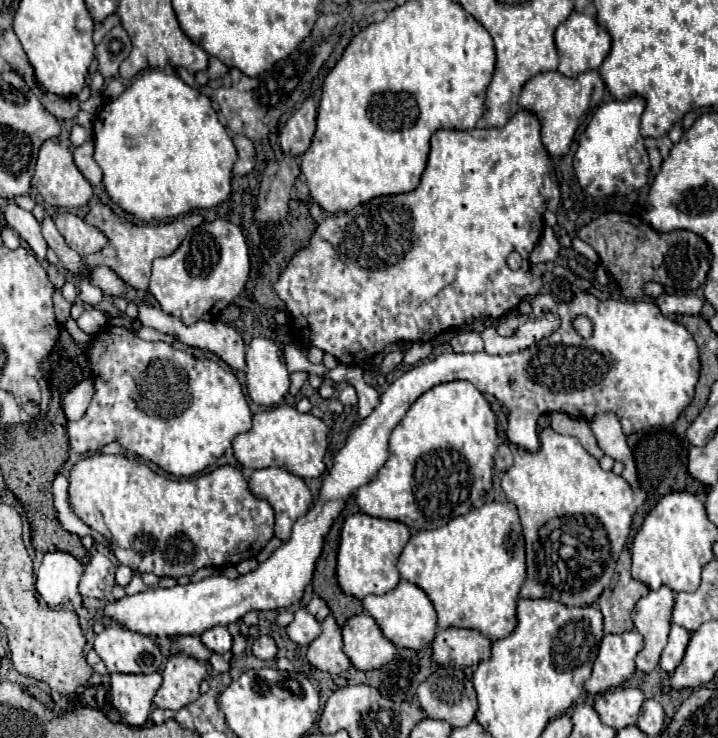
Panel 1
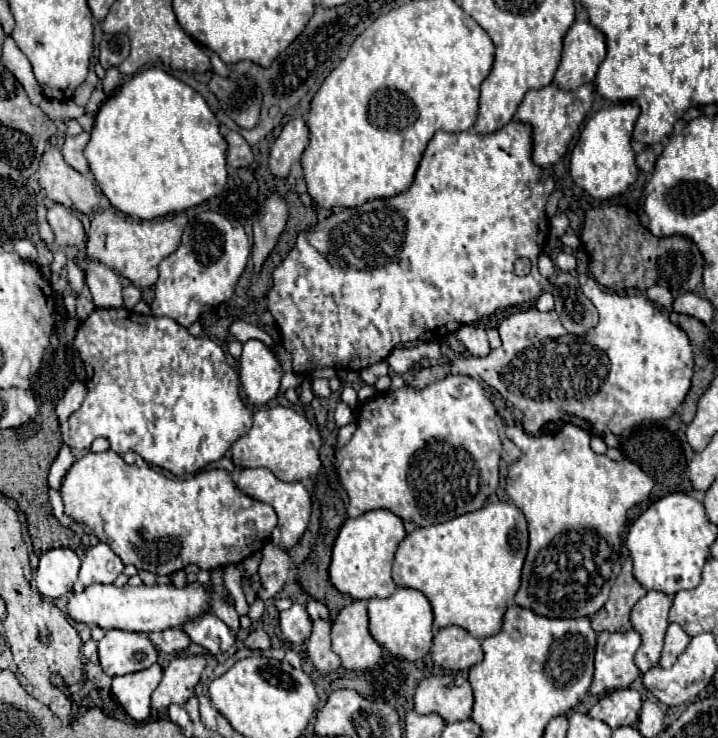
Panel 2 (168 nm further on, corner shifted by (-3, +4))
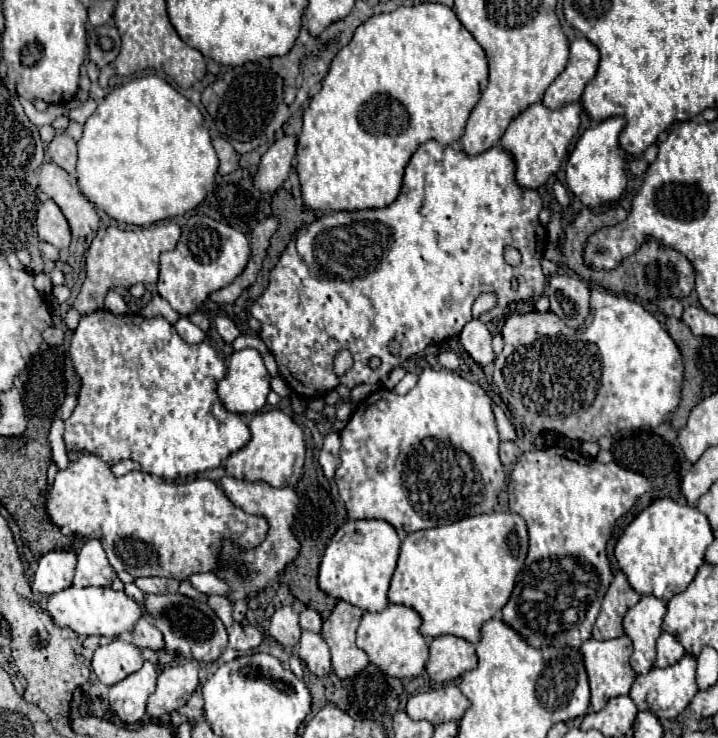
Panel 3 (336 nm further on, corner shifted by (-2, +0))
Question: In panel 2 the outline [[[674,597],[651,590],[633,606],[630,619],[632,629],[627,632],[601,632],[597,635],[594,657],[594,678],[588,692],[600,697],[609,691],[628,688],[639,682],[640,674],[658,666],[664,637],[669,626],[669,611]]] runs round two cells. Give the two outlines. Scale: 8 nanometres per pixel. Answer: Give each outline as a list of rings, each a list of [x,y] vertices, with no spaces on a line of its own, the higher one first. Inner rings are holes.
[[[651,590],[631,610],[632,630],[641,636],[641,644],[634,657],[641,673],[659,665],[673,600],[672,596]]]
[[[635,630],[601,632],[597,635],[594,678],[588,692],[600,697],[609,691],[628,688],[639,682],[641,671],[634,657],[641,644]]]

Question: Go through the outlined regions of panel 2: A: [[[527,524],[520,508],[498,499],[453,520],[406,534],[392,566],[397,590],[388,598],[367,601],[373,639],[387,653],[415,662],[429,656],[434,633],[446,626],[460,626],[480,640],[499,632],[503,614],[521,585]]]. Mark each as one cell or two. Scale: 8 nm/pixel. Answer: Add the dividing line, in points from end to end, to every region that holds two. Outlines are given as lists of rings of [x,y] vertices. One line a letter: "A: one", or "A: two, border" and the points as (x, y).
A: two, border (398, 587), (411, 587), (418, 589), (423, 594), (432, 611), (432, 627), (435, 631)

